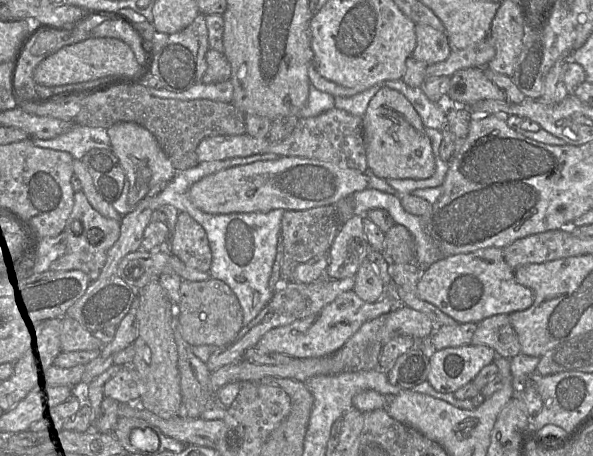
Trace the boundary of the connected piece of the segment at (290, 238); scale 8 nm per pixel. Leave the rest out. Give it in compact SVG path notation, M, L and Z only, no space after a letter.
M332 205L300 211L285 210L281 220L283 237L282 283L292 281L292 274L299 264L305 263L319 254L328 253L341 224L336 209Z

